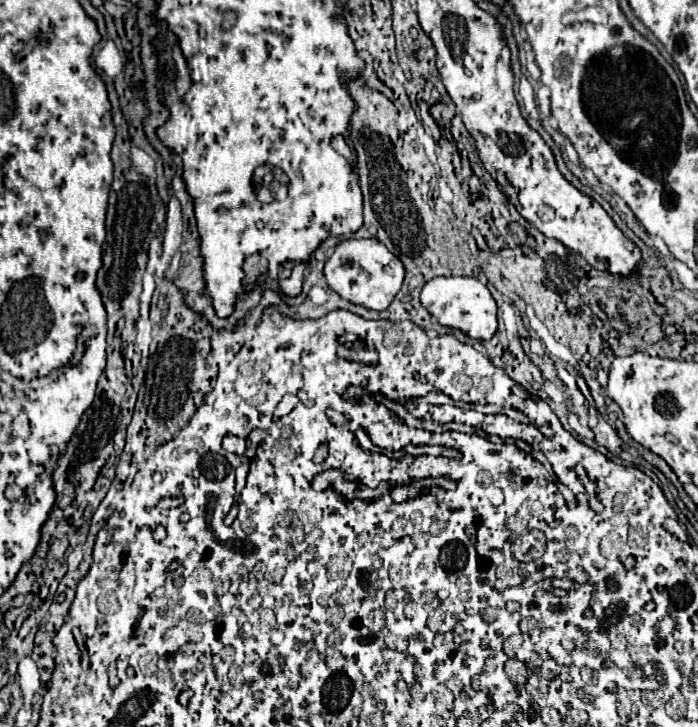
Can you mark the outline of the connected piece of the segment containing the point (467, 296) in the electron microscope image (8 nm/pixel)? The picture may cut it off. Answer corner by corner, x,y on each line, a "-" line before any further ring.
434,277
422,289
424,309
444,327
454,327
478,341
490,341
498,329
496,301
476,277

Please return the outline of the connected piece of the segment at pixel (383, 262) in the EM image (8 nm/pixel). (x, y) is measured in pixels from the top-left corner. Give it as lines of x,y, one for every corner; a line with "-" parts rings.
346,239
328,257
324,267
326,281
342,299
372,311
384,311
400,291
404,267
378,239

